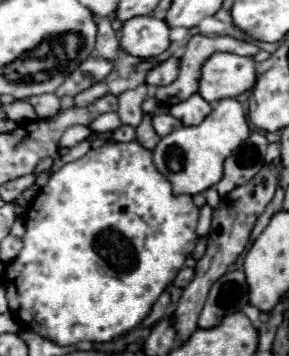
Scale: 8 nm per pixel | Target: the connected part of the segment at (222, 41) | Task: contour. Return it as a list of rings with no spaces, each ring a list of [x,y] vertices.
[[[192,35],[190,41],[186,43],[184,55],[180,57],[180,73],[178,73],[176,81],[172,85],[166,85],[166,87],[156,87],[156,93],[154,93],[156,99],[164,107],[170,107],[170,105],[176,105],[176,103],[188,99],[190,95],[194,95],[198,91],[202,63],[212,53],[218,53],[218,51],[254,57],[260,49],[254,43],[238,41],[238,39],[232,39],[228,35],[214,35],[214,37]]]

